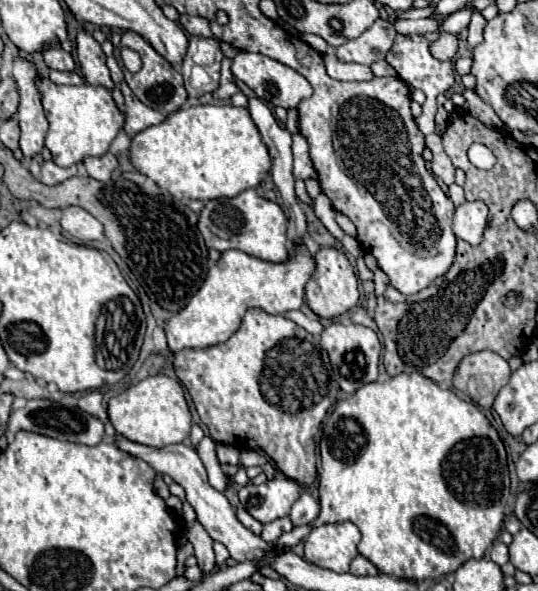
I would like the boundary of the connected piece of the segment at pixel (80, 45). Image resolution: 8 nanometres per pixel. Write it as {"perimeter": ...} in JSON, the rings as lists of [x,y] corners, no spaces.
{"perimeter":[[[87,32],[77,34],[77,58],[81,64],[81,72],[89,84],[105,86],[107,90],[115,88],[109,76],[109,68],[105,66],[105,54],[99,42]]]}

